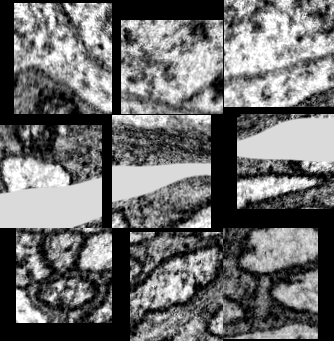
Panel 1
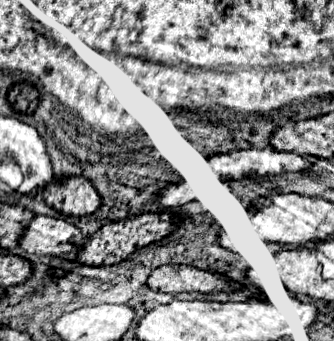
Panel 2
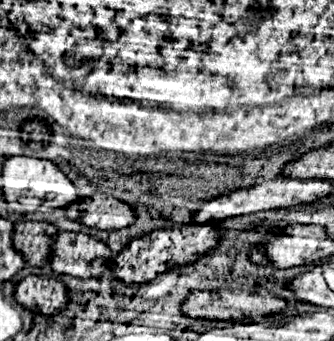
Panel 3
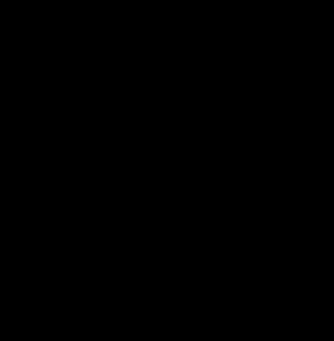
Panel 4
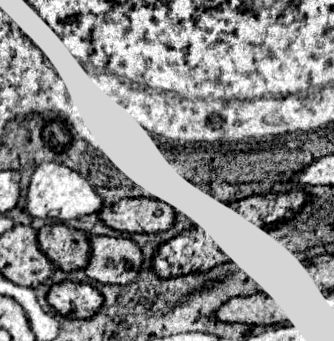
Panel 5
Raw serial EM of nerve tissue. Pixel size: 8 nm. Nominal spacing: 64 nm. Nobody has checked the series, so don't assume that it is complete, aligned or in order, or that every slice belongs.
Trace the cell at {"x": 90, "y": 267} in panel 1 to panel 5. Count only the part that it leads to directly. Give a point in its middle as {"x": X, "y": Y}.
{"x": 113, "y": 262}

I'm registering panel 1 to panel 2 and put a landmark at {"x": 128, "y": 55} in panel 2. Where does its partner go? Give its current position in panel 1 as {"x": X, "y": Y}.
{"x": 152, "y": 100}

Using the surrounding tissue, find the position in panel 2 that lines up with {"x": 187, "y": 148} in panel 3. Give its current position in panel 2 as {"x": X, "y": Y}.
{"x": 194, "y": 104}

